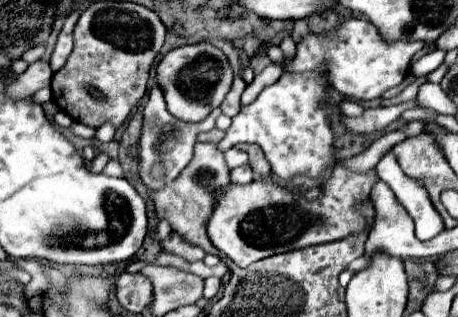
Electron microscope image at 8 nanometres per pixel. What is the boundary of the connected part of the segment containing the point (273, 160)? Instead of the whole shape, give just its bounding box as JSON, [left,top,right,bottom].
[217,73,335,181]

